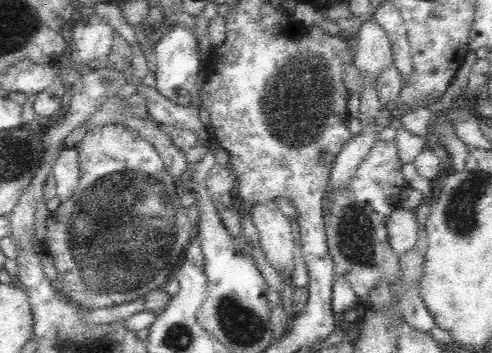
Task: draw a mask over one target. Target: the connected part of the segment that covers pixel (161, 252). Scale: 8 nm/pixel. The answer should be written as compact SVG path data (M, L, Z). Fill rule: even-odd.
M106 124L103 126L92 126L84 134L84 139L75 147L78 152L78 163L80 168L80 179L74 195L62 200L55 211L51 213L43 213L42 219L47 221L44 254L51 256L53 265L57 269L57 287L60 295L71 301L74 305L78 305L84 312L95 309L114 307L114 305L122 305L122 303L130 303L144 297L150 291L158 287L163 287L167 281L166 277L172 273L172 267L176 265L176 261L180 259L178 255L182 255L182 249L187 247L190 238L196 234L198 229L197 223L188 219L187 209L180 204L180 199L176 194L175 180L166 171L163 159L155 150L155 147L148 143L148 140L140 137L136 130L132 130L126 124Z

